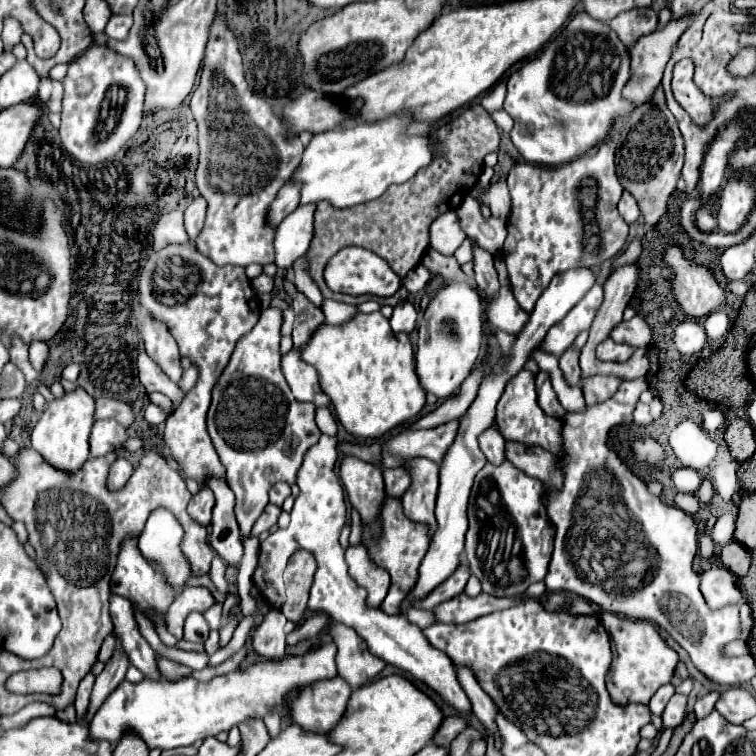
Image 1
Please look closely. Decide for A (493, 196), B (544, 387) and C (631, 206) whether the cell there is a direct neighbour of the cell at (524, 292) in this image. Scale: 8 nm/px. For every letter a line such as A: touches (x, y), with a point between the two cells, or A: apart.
A: touches (509, 200)
B: apart
C: touches (618, 211)

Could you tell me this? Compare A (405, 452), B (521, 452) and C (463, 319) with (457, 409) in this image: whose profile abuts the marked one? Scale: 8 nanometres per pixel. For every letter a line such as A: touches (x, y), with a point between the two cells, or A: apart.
A: touches (437, 426)
B: apart
C: touches (467, 376)

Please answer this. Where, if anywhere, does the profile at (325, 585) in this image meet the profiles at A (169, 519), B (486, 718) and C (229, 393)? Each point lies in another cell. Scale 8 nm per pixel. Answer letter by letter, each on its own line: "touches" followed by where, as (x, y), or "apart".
A: apart
B: touches (462, 689)
C: touches (304, 457)

